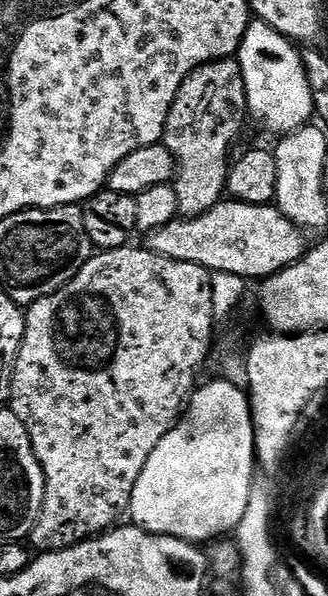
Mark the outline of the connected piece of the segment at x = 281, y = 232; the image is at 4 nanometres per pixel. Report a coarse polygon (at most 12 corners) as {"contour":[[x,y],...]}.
{"contour":[[223,200],[148,248],[265,280],[308,249],[276,205]]}

